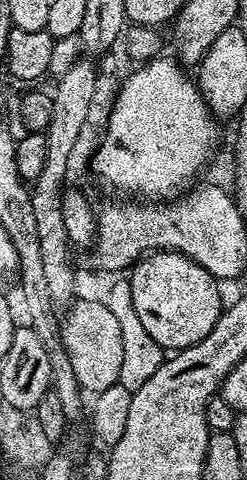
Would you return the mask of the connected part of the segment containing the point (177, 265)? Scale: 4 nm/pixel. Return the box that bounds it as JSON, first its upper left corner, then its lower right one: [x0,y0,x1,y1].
[126,252,222,348]

